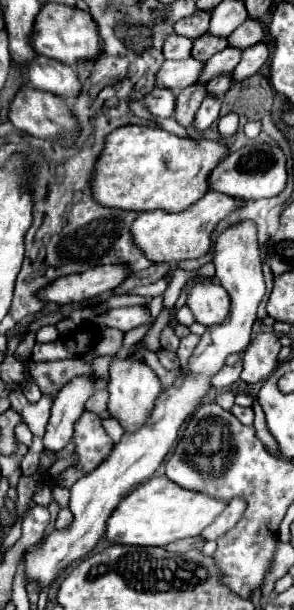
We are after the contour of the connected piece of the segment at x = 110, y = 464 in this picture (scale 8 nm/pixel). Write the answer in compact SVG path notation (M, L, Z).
M243 222L237 226L227 228L223 234L219 234L215 242L215 276L219 278L221 286L227 290L231 298L229 314L223 322L213 324L205 330L201 336L197 348L193 350L187 366L181 368L181 374L177 380L163 388L161 394L155 400L153 410L149 412L147 420L135 430L123 434L119 444L113 446L113 452L87 476L79 478L71 486L71 502L69 508L75 516L73 526L69 530L53 530L51 536L47 536L43 542L33 546L25 554L27 562L27 580L37 578L41 582L41 588L51 584L57 572L65 566L69 566L73 560L83 558L89 554L99 538L105 534L105 526L117 504L139 484L147 482L163 458L169 454L169 450L177 444L177 434L181 424L201 406L203 398L209 394L211 378L225 366L227 356L241 354L249 342L251 342L251 328L255 322L257 306L261 298L265 296L265 282L261 274L261 256L259 256L259 244L257 244L257 232L253 222Z

